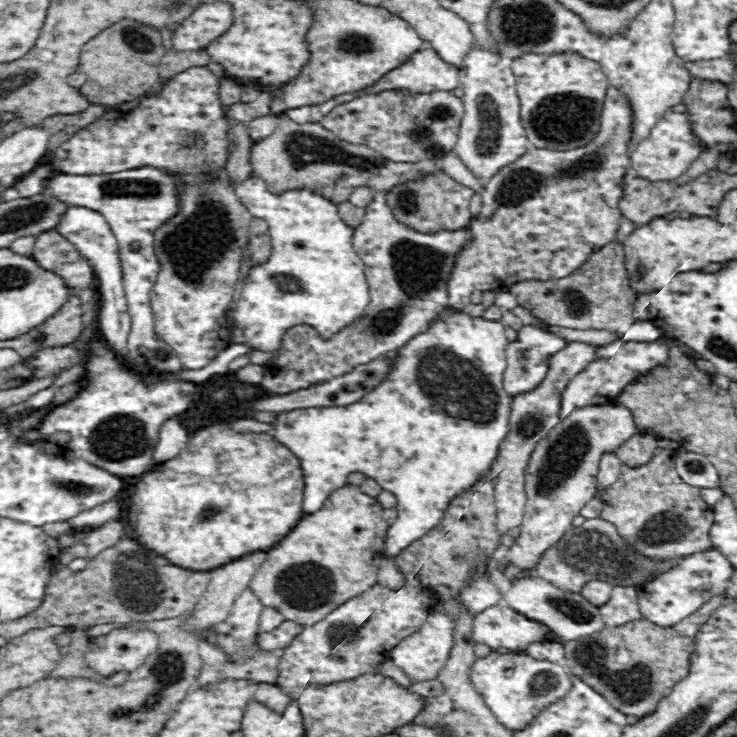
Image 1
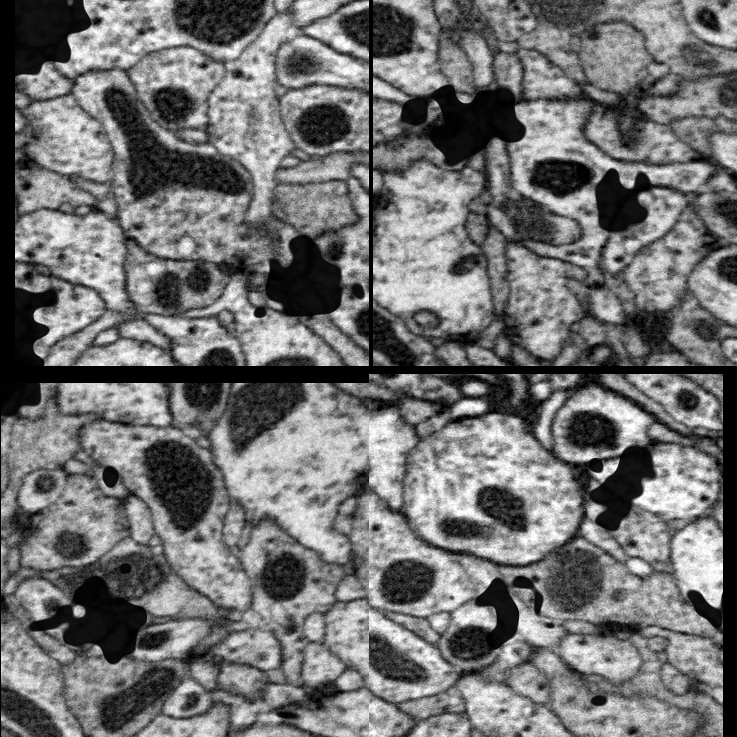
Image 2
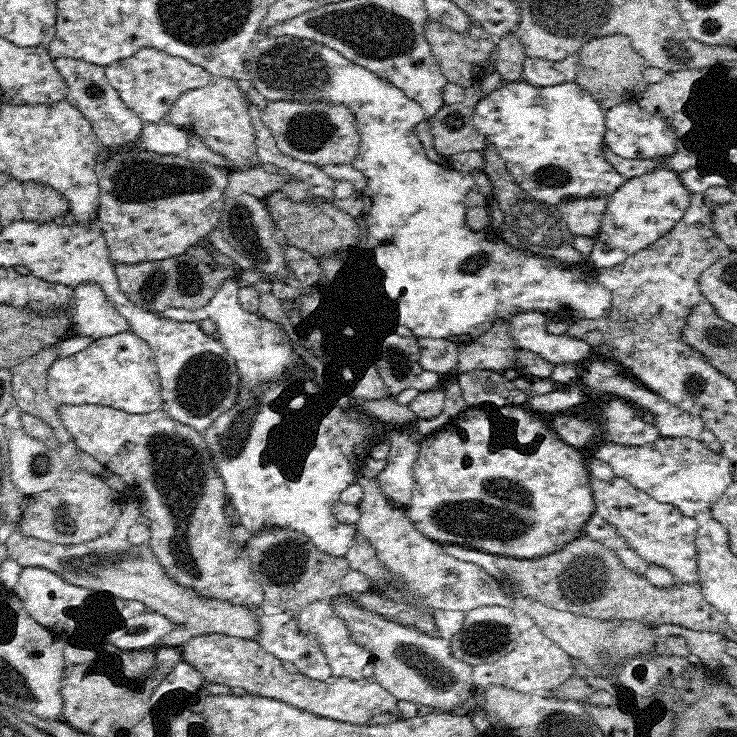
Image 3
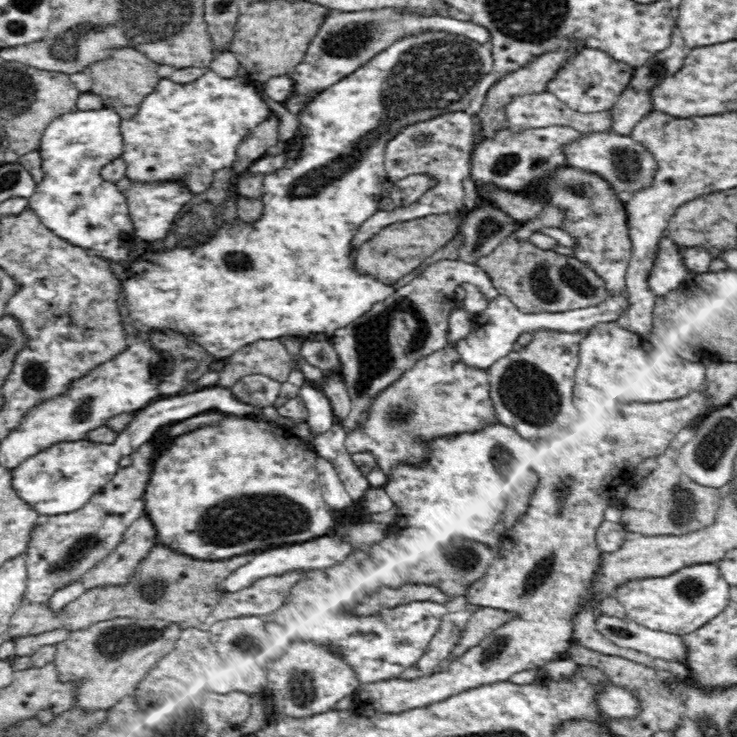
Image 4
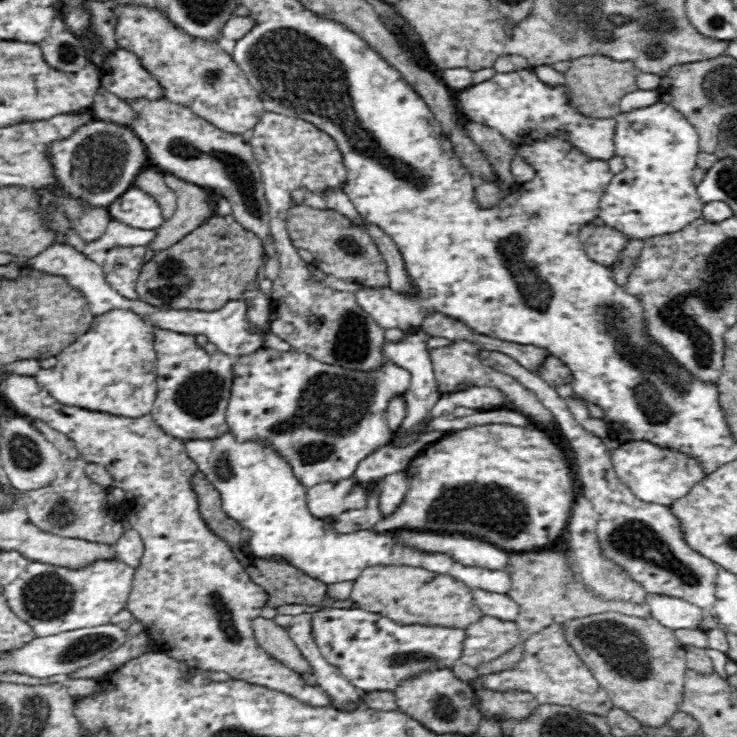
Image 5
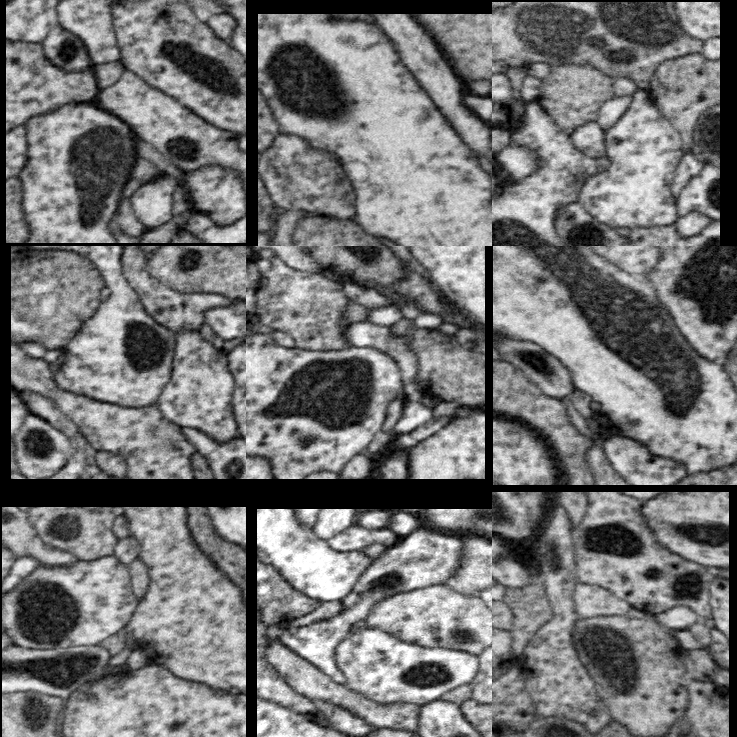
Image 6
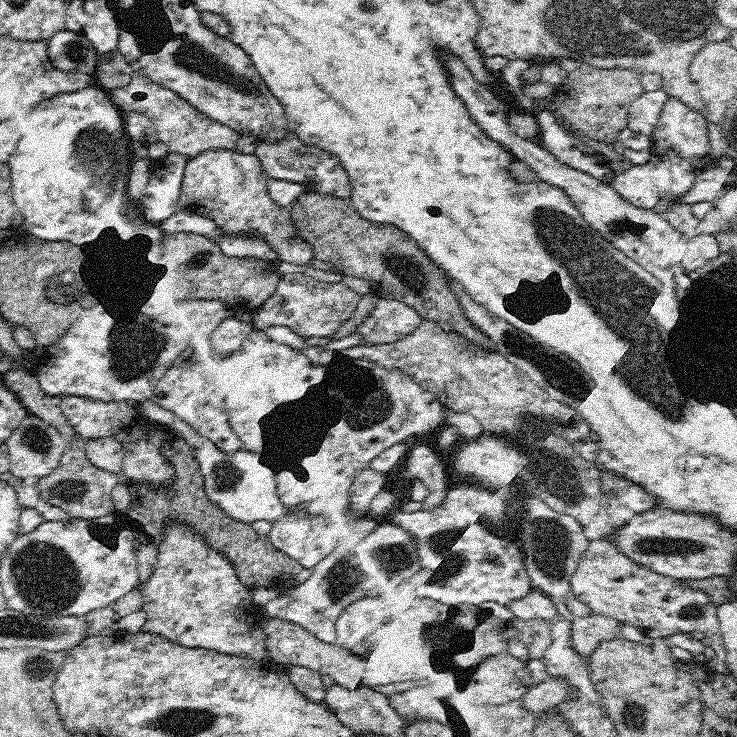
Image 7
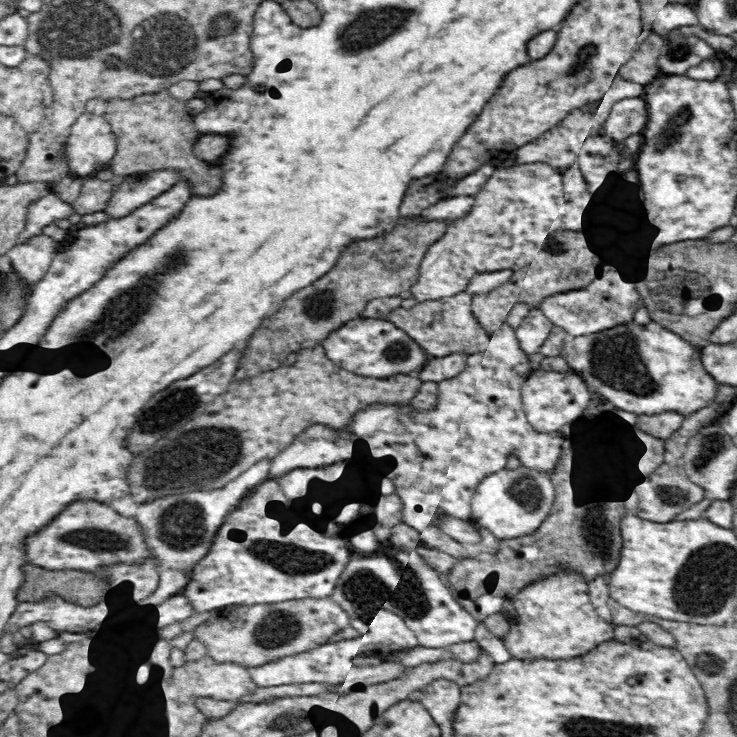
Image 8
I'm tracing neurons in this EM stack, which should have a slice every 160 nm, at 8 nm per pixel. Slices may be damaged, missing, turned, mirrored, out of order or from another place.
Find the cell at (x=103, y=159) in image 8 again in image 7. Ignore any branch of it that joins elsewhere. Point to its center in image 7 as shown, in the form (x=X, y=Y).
(x=643, y=114)

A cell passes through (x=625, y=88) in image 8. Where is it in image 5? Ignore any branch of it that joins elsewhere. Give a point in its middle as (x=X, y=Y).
(x=178, y=141)

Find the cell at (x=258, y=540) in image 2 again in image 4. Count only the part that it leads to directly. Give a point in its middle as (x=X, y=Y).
(x=454, y=567)

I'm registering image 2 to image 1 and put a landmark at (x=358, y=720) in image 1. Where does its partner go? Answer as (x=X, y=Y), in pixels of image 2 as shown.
(x=370, y=733)

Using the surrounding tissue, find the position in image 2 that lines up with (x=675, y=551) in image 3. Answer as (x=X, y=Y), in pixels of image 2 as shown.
(x=660, y=556)

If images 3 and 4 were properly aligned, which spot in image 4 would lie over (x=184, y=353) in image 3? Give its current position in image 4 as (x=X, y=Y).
(x=547, y=357)

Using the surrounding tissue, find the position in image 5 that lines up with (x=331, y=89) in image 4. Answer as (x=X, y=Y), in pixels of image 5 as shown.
(x=400, y=85)

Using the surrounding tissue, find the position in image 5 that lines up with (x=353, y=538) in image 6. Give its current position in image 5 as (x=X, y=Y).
(x=342, y=521)

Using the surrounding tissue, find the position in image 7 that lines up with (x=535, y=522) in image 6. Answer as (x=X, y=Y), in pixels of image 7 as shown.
(x=540, y=542)

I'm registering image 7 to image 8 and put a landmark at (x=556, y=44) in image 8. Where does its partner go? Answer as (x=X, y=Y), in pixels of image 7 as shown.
(x=188, y=23)

